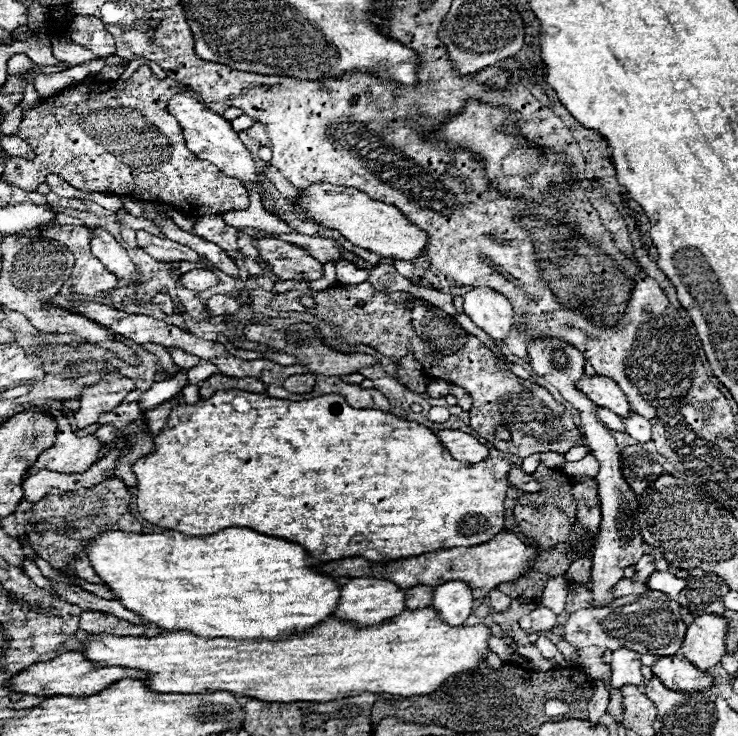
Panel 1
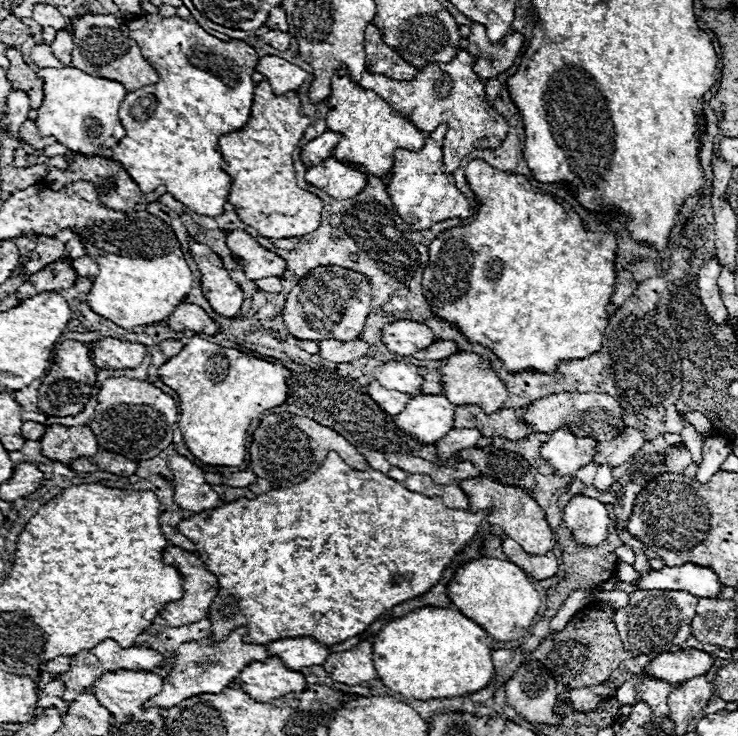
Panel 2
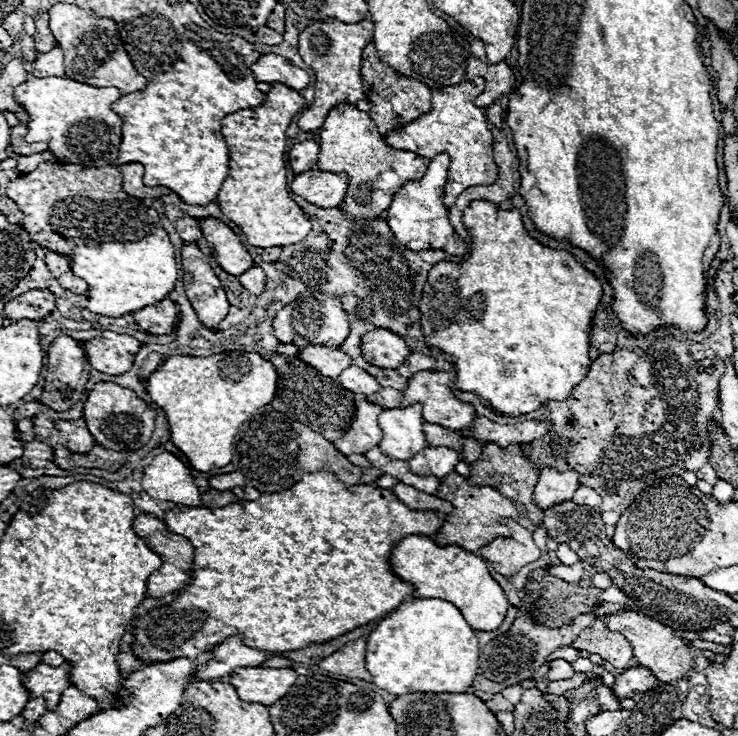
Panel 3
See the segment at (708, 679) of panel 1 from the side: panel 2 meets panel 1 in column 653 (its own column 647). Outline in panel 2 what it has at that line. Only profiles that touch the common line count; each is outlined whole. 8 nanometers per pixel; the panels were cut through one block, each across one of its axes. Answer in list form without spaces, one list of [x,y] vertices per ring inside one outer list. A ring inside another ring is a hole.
[[[678,650],[672,654],[656,656],[646,672],[652,678],[662,678],[668,682],[686,682],[694,676],[704,676],[714,666],[714,656],[702,650]]]

